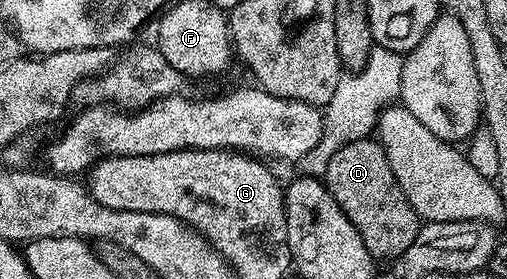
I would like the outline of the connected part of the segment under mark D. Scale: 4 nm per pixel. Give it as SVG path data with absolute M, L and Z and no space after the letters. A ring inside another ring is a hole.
M365 137L340 147L327 163L323 180L373 258L399 259L415 243L423 222L411 203L407 203L407 195L403 195L380 141Z

